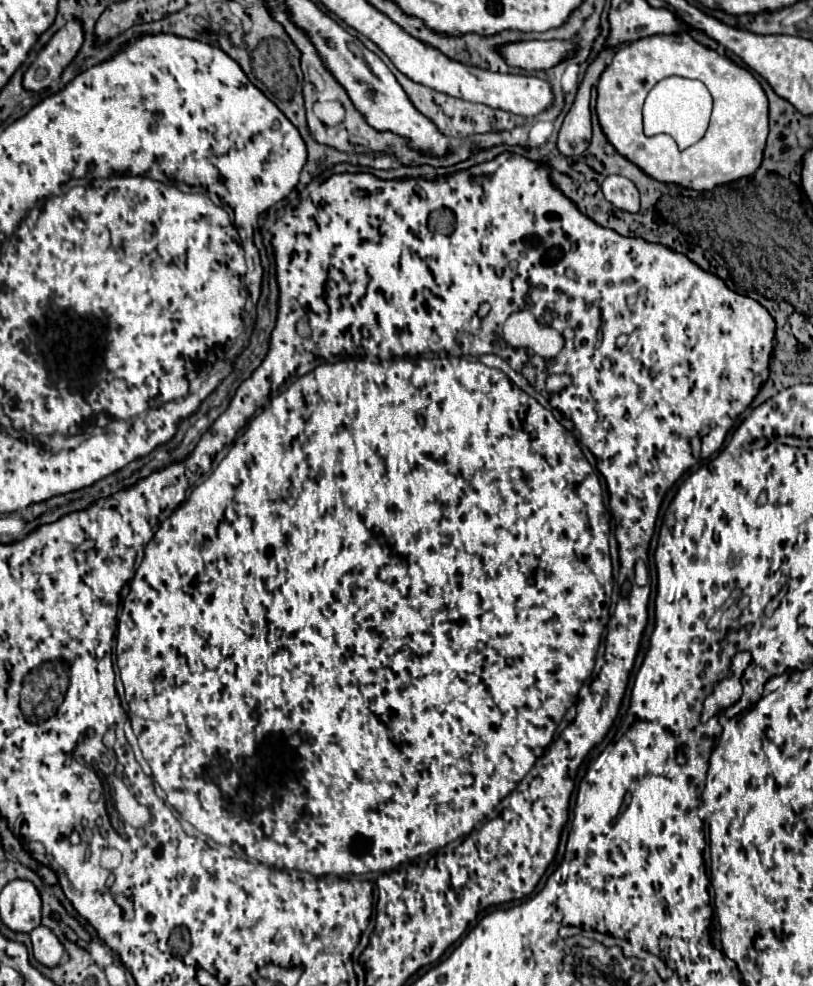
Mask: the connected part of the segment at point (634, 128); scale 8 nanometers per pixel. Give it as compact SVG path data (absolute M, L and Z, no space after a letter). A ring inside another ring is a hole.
M689 33L651 35L615 51L613 61L597 81L597 117L607 141L643 173L679 187L709 191L713 187L753 175L761 167L767 127L767 97L759 81L727 57L693 41ZM665 77L693 77L705 83L713 97L713 115L705 137L679 151L669 135L647 137L643 133L641 109L647 93Z

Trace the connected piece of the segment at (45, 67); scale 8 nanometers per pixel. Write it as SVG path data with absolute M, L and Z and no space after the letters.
M69 21L69 25L65 25L53 35L49 45L41 49L37 59L25 71L23 87L27 91L41 91L49 87L53 81L61 77L63 69L71 63L81 45L83 45L81 25L77 25L77 21Z

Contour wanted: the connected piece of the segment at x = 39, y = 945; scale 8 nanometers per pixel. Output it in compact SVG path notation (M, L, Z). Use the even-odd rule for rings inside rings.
M39 925L31 931L31 943L33 943L33 957L43 963L45 967L57 967L63 957L63 945L57 941L51 929L45 929Z

